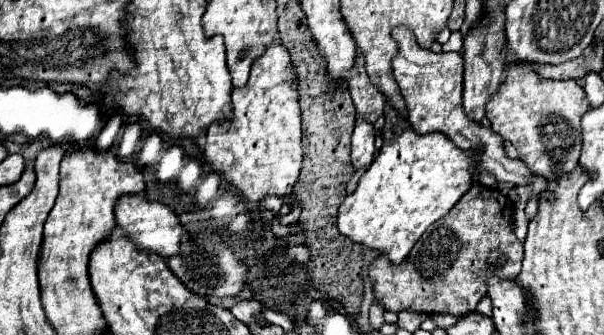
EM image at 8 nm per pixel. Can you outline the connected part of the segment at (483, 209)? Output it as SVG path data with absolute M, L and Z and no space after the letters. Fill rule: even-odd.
M473 185L457 203L455 207L443 215L437 223L433 223L421 239L411 249L407 261L401 265L387 263L387 257L377 257L369 265L369 281L373 285L375 301L385 307L385 311L401 313L401 311L417 311L417 313L449 313L449 315L465 315L477 307L477 303L487 295L487 279L491 277L489 253L499 251L503 255L503 263L495 271L495 275L513 281L519 275L521 261L523 261L523 245L517 241L513 233L513 203L497 189L489 189L483 185ZM433 279L441 279L439 285L433 289Z

